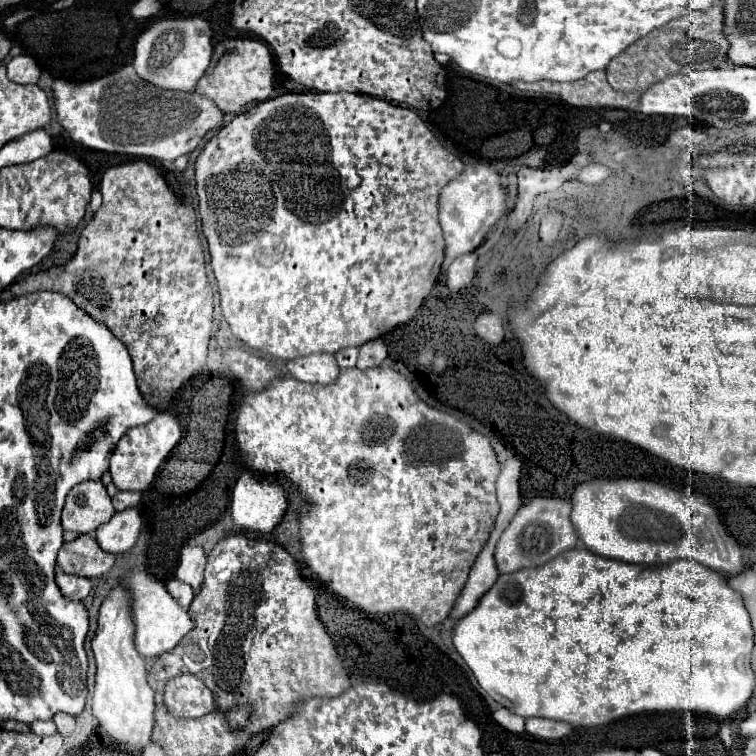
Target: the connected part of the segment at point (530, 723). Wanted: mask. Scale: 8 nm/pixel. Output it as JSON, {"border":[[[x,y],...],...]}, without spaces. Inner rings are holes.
{"border":[[[528,718],[526,732],[532,736],[540,736],[544,740],[564,740],[572,734],[572,726],[568,722],[546,720],[546,718]]]}

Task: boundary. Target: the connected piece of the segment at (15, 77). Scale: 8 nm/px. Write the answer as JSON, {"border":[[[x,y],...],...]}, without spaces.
{"border":[[[22,54],[8,62],[8,78],[16,84],[36,84],[40,78],[40,66],[34,56]]]}

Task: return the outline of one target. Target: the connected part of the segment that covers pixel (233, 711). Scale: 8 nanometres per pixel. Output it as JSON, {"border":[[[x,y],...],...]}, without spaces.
{"border":[[[234,706],[230,710],[224,712],[226,720],[228,720],[228,726],[230,730],[244,730],[244,726],[248,724],[250,720],[250,712],[252,712],[252,706]]]}

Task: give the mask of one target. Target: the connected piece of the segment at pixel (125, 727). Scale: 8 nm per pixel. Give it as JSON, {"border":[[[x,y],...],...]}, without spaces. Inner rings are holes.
{"border":[[[122,584],[114,586],[100,606],[92,650],[98,666],[92,712],[100,722],[100,730],[128,750],[142,750],[150,742],[154,726],[154,690],[146,682],[146,662],[134,646],[130,592],[126,592]]]}

